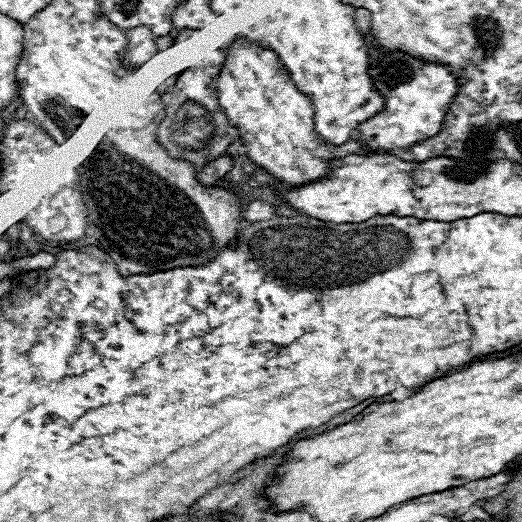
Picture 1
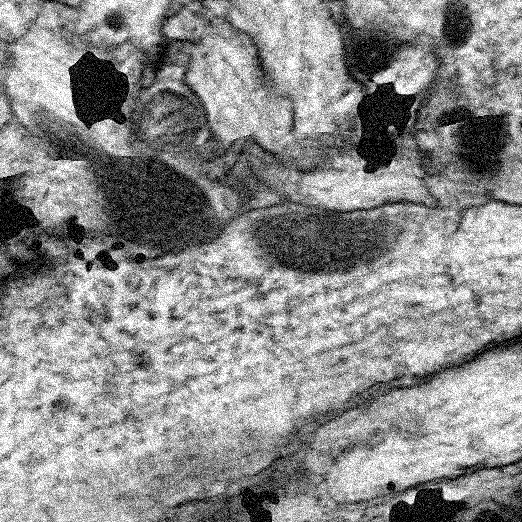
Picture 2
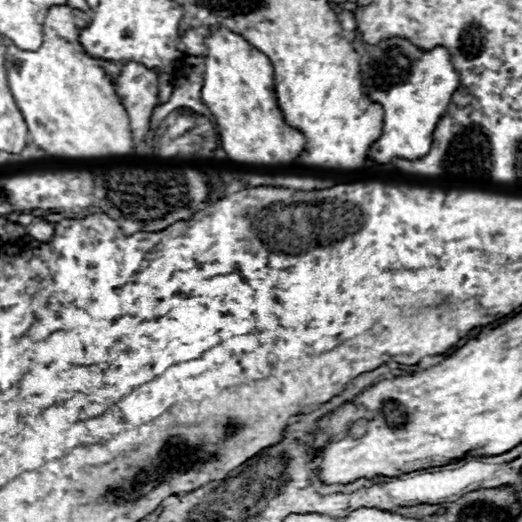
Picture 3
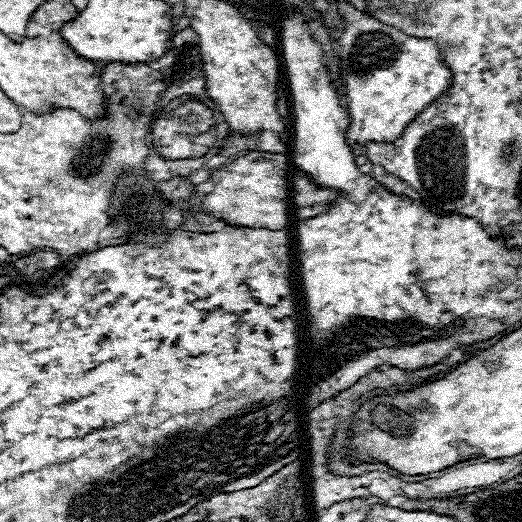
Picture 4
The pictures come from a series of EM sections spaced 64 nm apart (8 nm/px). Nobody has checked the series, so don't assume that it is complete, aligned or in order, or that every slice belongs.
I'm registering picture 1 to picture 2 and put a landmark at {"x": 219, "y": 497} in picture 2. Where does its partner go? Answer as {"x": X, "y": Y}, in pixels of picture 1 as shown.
{"x": 211, "y": 511}

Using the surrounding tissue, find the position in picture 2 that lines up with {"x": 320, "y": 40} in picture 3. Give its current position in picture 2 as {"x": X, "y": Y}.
{"x": 304, "y": 21}

